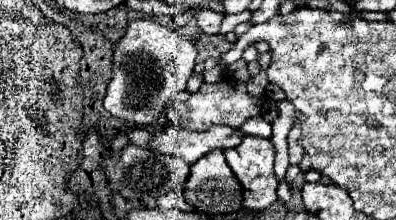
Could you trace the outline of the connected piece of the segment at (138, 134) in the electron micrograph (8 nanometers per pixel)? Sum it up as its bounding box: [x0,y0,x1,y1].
[126,128,152,146]

